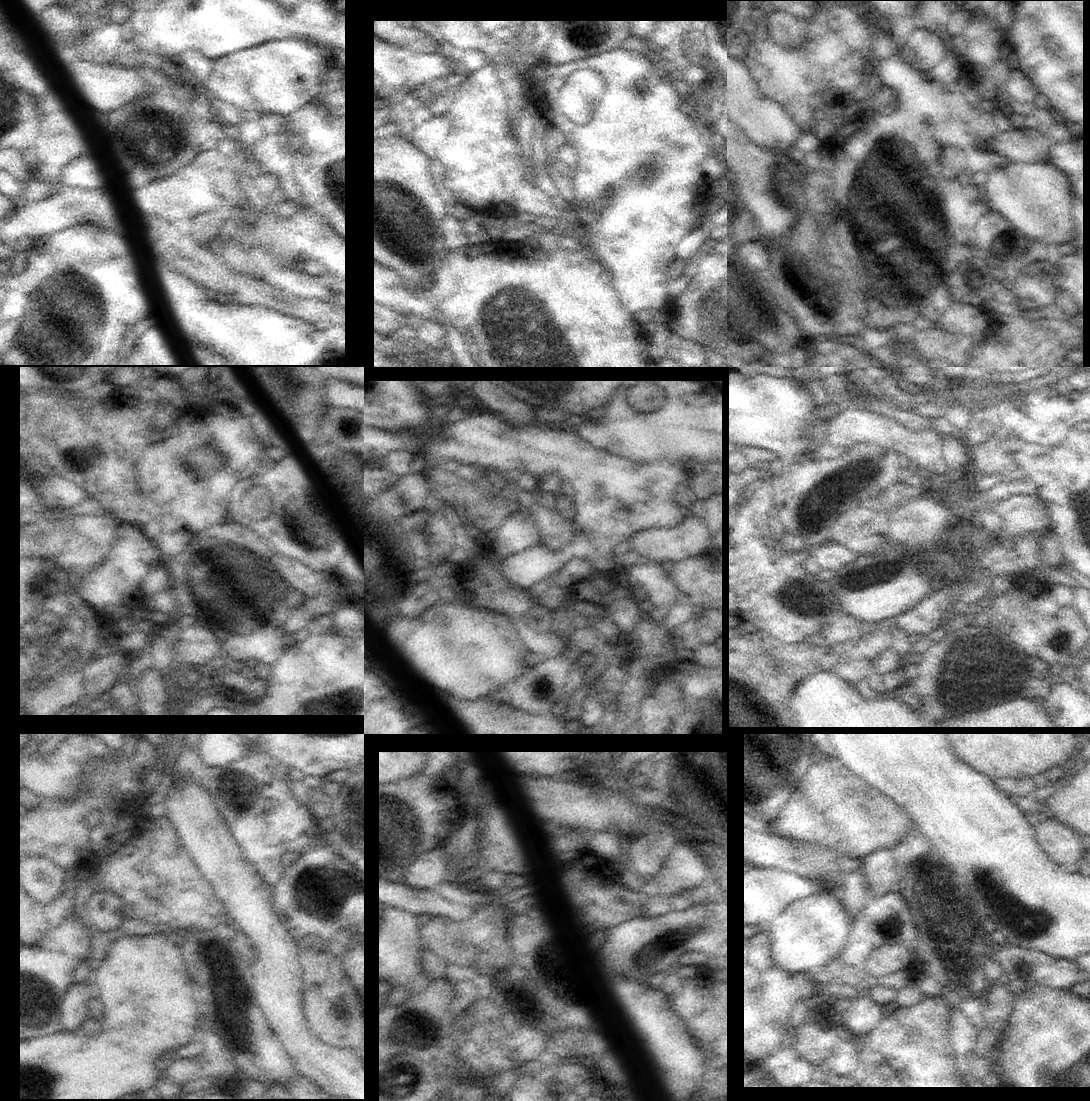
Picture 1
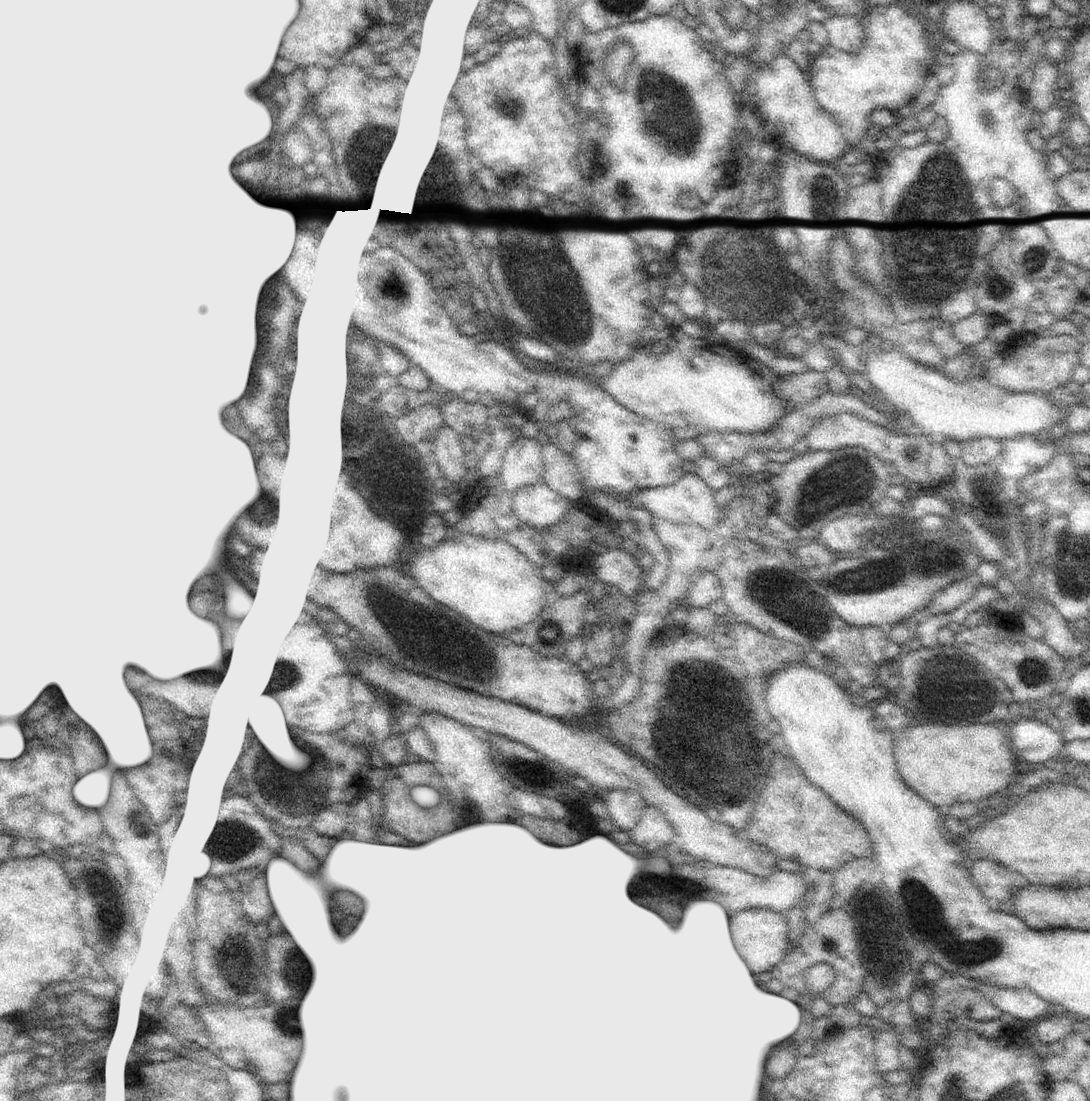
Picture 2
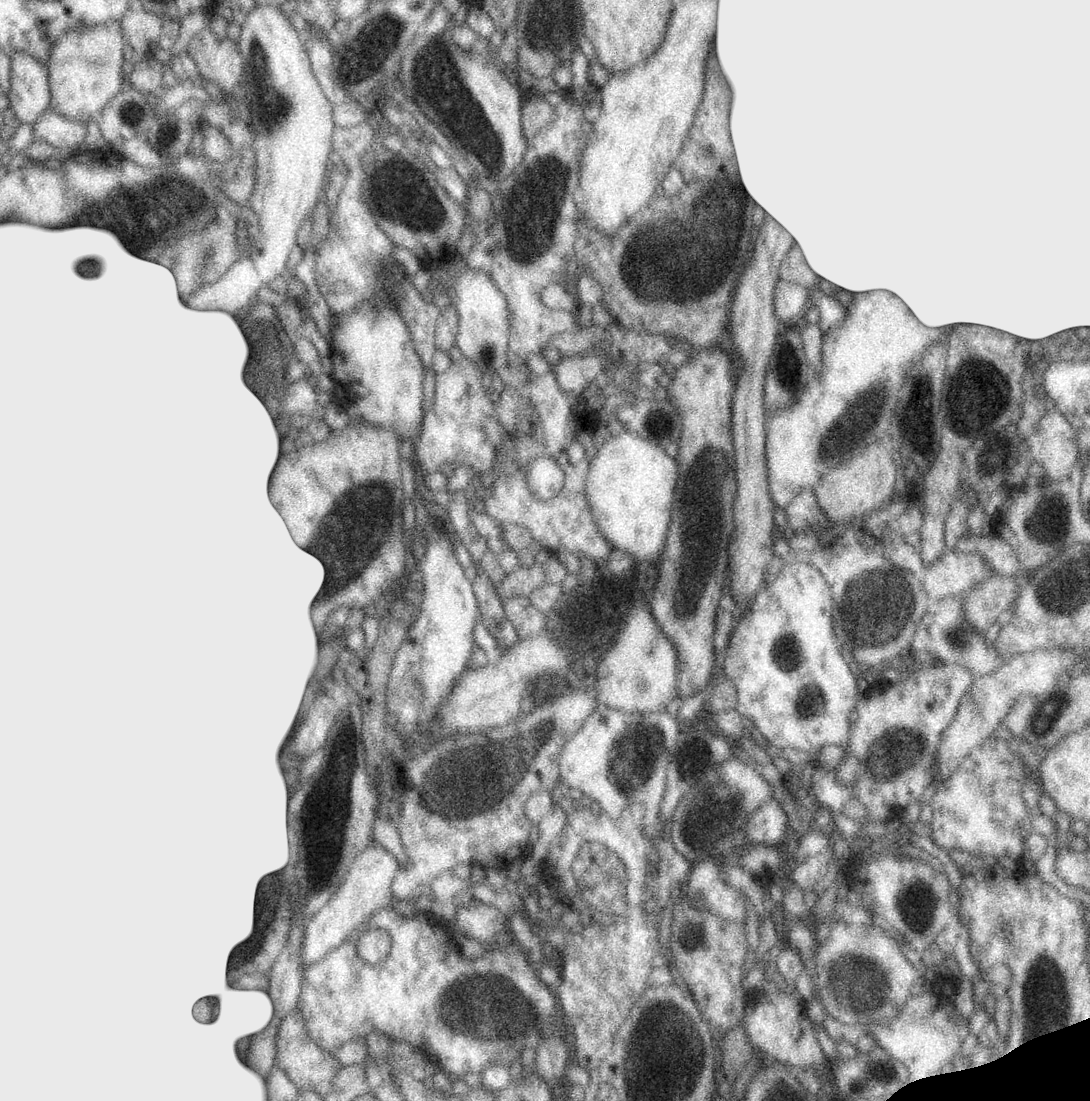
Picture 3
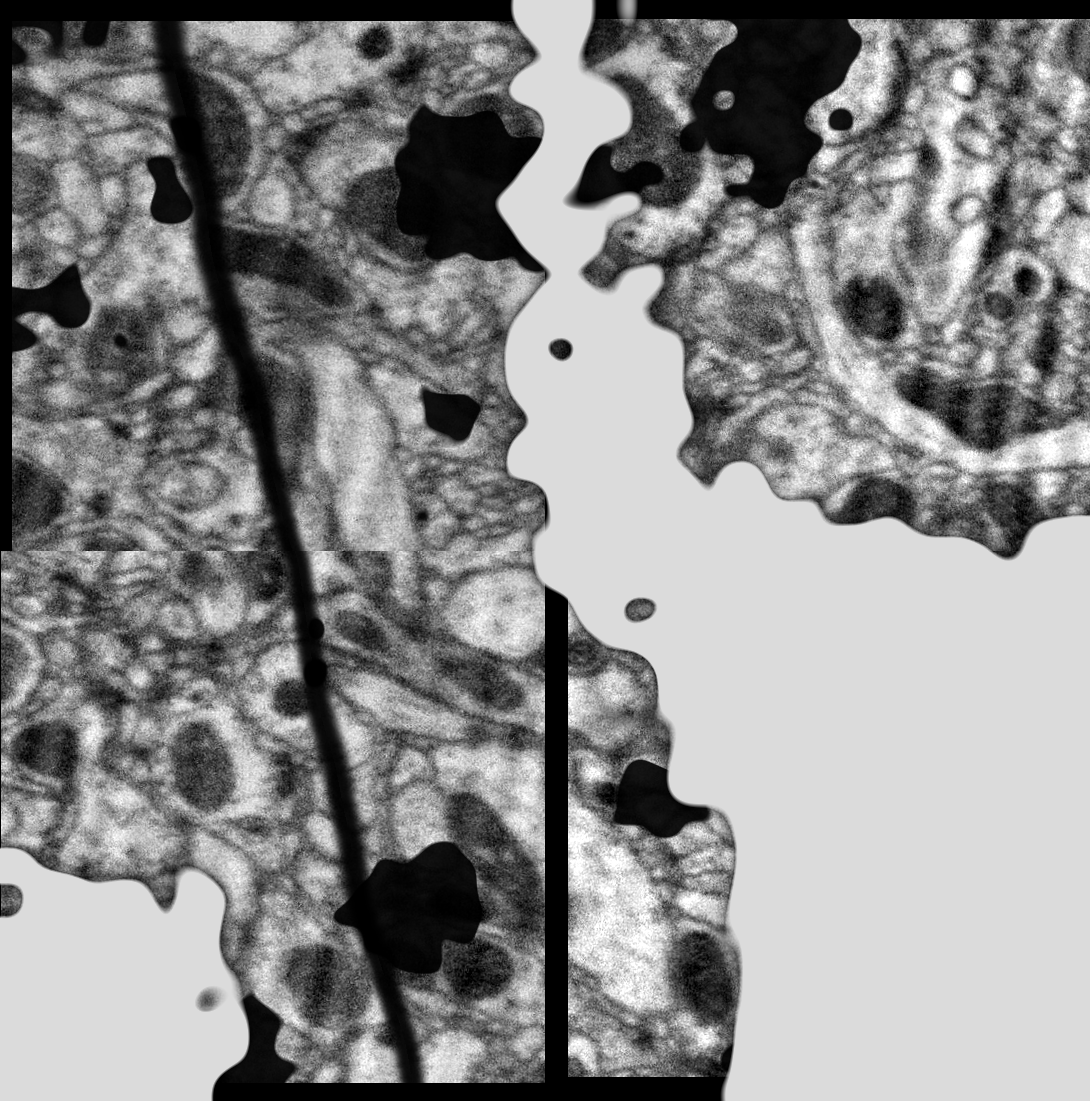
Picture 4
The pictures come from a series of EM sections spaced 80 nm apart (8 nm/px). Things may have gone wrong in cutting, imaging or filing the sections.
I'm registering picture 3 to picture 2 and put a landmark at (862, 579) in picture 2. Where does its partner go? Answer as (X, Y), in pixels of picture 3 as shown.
(486, 145)

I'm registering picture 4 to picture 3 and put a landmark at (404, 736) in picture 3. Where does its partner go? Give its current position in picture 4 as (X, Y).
(341, 357)

